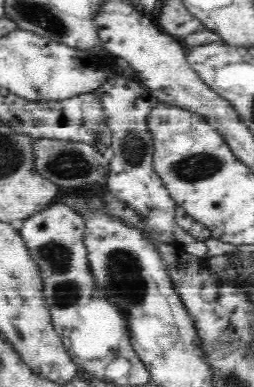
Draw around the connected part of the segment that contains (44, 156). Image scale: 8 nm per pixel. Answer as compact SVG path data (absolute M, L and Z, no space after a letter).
M37 138L36 160L38 172L41 172L52 183L66 189L72 187L87 190L88 185L96 185L96 183L105 186L110 173L111 161L106 159L96 147L84 143Z

